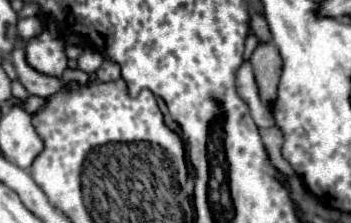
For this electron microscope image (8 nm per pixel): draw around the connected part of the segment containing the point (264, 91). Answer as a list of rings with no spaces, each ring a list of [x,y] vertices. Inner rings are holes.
[[[272,43],[258,45],[252,59],[250,59],[260,99],[266,107],[272,107],[276,101],[276,89],[278,89],[278,79],[282,73],[282,57],[278,49]]]

